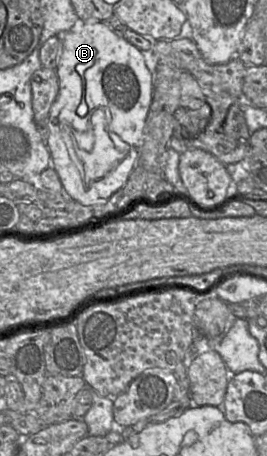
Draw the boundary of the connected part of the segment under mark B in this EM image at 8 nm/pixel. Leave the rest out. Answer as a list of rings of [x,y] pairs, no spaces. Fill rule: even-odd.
[[[78,20],[71,30],[58,36],[63,39],[56,67],[59,89],[50,108],[46,140],[51,166],[73,200],[87,206],[103,204],[126,183],[137,165],[146,117],[153,99],[154,75],[145,63],[144,52],[116,34],[105,21]],[[83,89],[88,111],[85,116],[79,116],[77,108]]]

